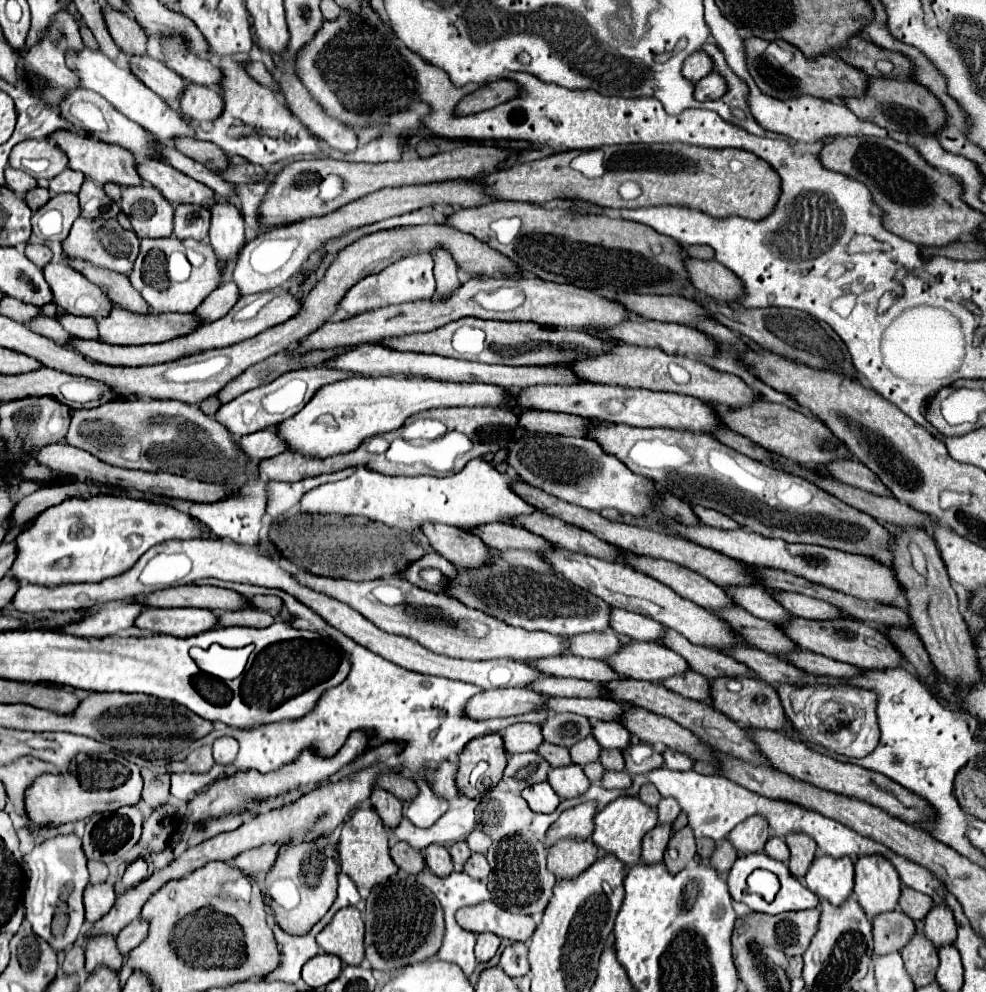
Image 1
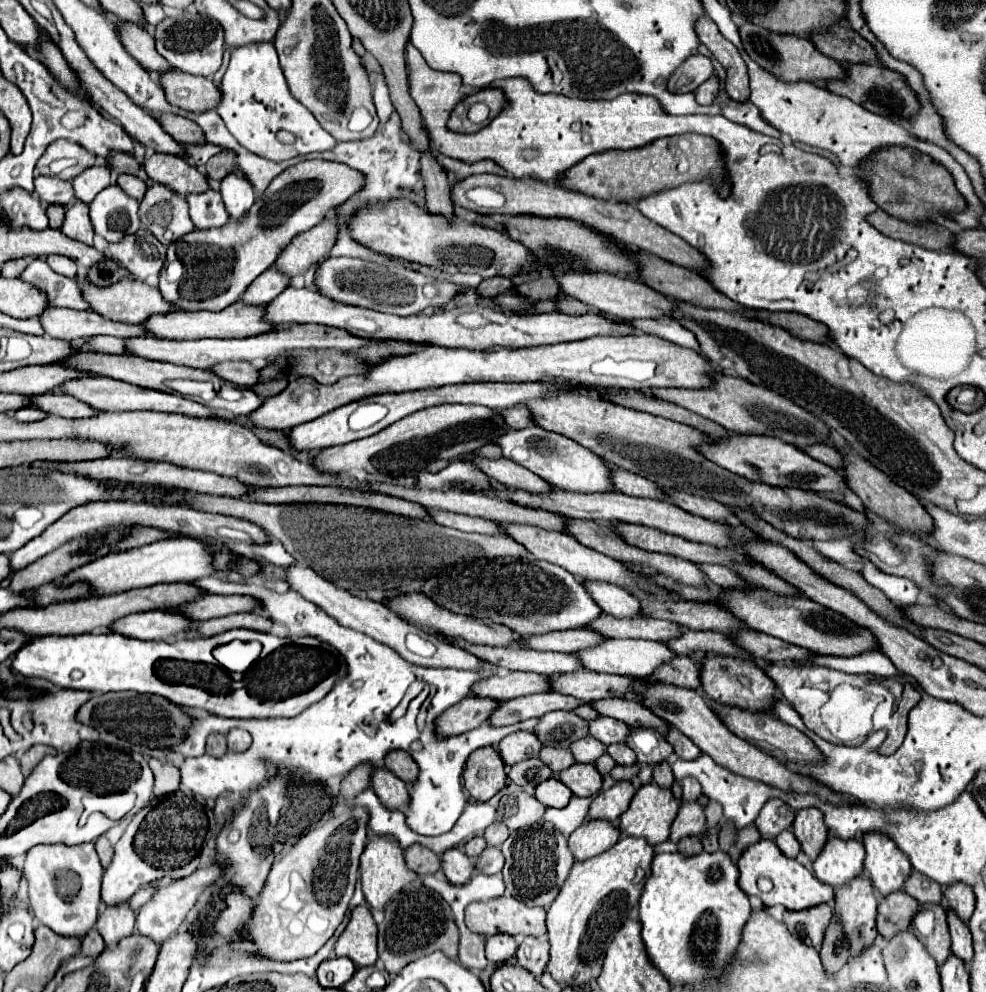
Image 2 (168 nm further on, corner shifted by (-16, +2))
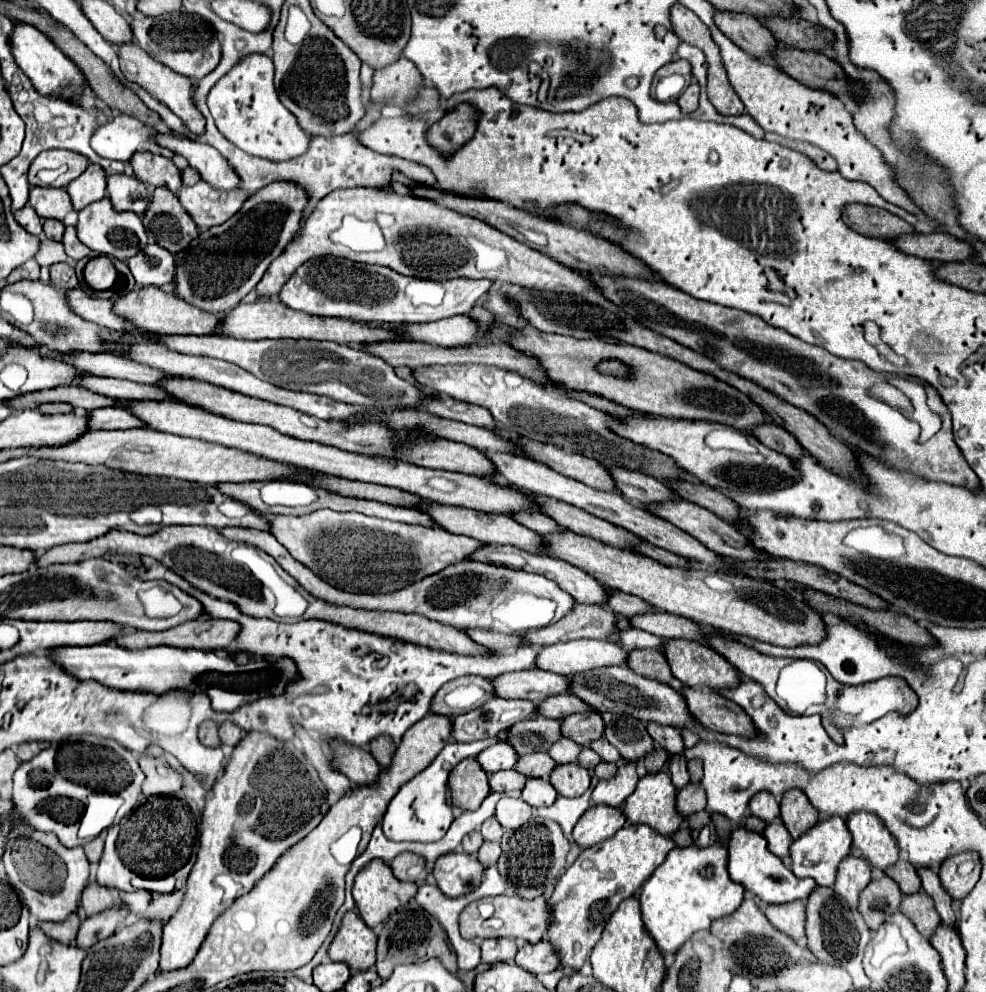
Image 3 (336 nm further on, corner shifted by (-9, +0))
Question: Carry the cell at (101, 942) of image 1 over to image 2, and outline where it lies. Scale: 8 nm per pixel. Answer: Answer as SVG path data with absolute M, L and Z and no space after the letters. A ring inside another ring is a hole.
M128 904L106 906L98 916L96 928L102 934L106 948L114 948L122 938L136 932L136 914L128 908Z

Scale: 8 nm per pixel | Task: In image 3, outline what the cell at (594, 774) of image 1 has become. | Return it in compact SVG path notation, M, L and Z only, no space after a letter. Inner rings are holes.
M583 746L583 748L581 748L579 760L577 760L577 764L579 764L579 766L587 768L589 772L593 772L593 768L595 768L599 762L601 762L601 758L599 758L599 756L589 748L589 746Z

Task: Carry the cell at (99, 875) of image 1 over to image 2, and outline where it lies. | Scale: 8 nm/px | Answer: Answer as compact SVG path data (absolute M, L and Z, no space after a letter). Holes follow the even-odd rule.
M100 836L100 838L96 840L96 852L98 852L98 856L100 856L102 866L108 868L108 864L110 864L112 858L114 858L114 848L112 848L112 844L106 840L106 836Z

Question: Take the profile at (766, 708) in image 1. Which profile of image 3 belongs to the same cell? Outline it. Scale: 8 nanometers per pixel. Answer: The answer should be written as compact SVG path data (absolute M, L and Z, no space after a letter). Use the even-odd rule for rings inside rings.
M665 640L663 654L671 674L685 686L719 690L721 686L733 686L733 682L737 682L737 670L701 642Z

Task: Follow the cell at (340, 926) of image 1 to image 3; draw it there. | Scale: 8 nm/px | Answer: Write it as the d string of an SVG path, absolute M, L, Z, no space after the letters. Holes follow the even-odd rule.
M347 912L329 946L329 958L347 964L353 972L367 970L375 964L375 946L377 936L373 930L355 912Z

